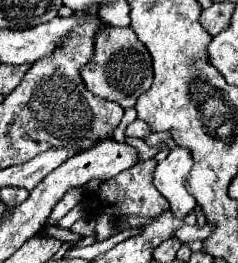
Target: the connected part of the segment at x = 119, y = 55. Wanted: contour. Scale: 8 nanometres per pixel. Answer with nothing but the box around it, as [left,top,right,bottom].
[81,27,153,109]

